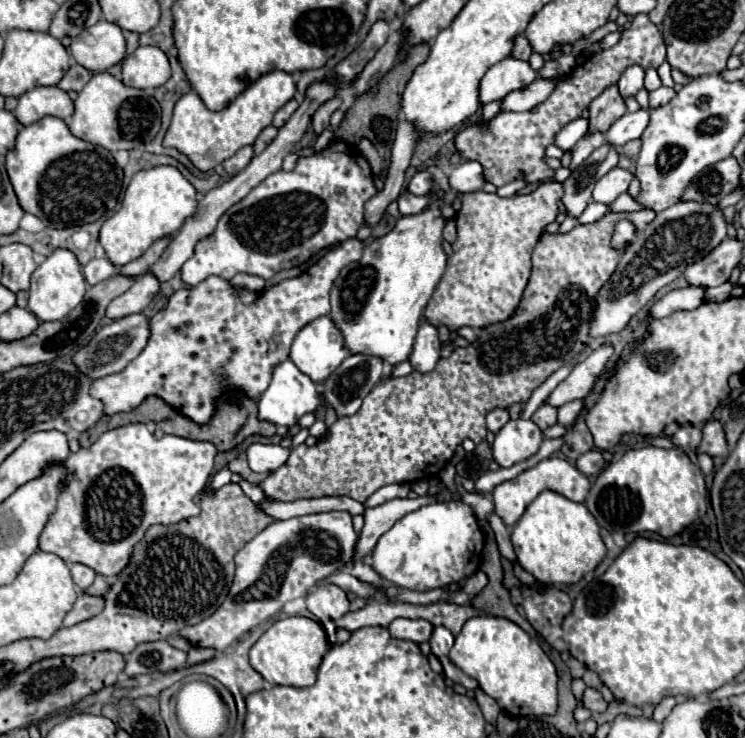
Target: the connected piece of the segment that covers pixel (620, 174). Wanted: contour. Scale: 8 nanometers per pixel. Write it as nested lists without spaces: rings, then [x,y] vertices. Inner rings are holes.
[[[612,168],[608,174],[604,174],[596,182],[596,188],[592,192],[592,200],[600,202],[600,204],[612,204],[622,192],[628,190],[632,178],[634,176],[628,170],[624,170],[624,168]]]

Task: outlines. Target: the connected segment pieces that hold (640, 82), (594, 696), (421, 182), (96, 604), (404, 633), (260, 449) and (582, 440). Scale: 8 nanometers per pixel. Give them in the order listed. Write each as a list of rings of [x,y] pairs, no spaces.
[[[638,64],[626,68],[626,72],[618,80],[618,88],[624,98],[636,96],[636,92],[644,88],[644,68],[640,68]]]
[[[586,688],[584,690],[584,696],[582,696],[582,704],[584,708],[588,708],[592,714],[600,714],[606,710],[606,702],[602,698],[602,694],[598,690],[592,690],[592,688]]]
[[[418,170],[418,172],[412,176],[410,184],[408,184],[408,190],[410,190],[412,194],[416,194],[416,196],[428,194],[432,188],[434,188],[434,178],[432,178],[432,174],[428,174],[428,172],[424,172],[424,170]]]
[[[78,596],[74,608],[66,614],[64,618],[64,626],[74,626],[82,620],[88,620],[92,616],[96,616],[104,606],[104,600],[100,596]]]
[[[396,618],[388,630],[394,638],[400,638],[400,640],[412,640],[416,644],[420,642],[428,642],[430,634],[432,634],[432,624],[428,620],[424,619],[408,619],[408,618]]]
[[[252,444],[248,448],[248,464],[254,472],[274,472],[290,456],[290,448],[278,444]]]
[[[580,416],[576,420],[576,426],[564,436],[564,446],[562,446],[562,454],[568,460],[576,460],[580,454],[588,452],[594,448],[594,440],[592,434],[588,432],[588,426],[584,422],[584,418]]]

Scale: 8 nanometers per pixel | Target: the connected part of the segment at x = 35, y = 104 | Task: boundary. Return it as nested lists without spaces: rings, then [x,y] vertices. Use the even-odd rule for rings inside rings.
[[[36,86],[18,98],[14,116],[20,124],[28,126],[44,116],[58,116],[68,120],[74,114],[74,102],[58,86]]]

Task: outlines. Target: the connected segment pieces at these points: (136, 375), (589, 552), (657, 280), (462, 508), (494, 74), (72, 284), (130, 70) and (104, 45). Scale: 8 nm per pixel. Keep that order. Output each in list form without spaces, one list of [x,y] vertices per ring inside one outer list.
[[[346,240],[334,252],[326,252],[298,278],[258,292],[236,290],[224,278],[210,276],[198,286],[178,290],[164,310],[150,318],[146,348],[118,374],[92,382],[92,396],[104,404],[104,414],[130,412],[146,396],[158,396],[196,424],[206,424],[214,414],[214,402],[226,388],[240,388],[258,398],[272,380],[272,368],[290,354],[296,332],[322,314],[330,314],[330,288],[344,266],[362,256],[364,244]]]
[[[544,490],[522,514],[512,530],[512,546],[518,562],[542,584],[574,584],[584,574],[592,572],[606,556],[606,546],[600,538],[596,518],[584,504],[572,502],[566,496]]]
[[[678,202],[668,210],[660,212],[652,224],[644,232],[640,232],[638,240],[620,256],[616,272],[596,294],[596,304],[592,308],[592,324],[588,336],[608,336],[614,332],[622,332],[632,316],[638,314],[654,294],[678,278],[688,264],[704,258],[726,238],[728,222],[722,212],[712,204],[698,202]]]
[[[460,500],[434,502],[400,518],[380,536],[372,550],[372,568],[388,582],[426,592],[454,582],[464,582],[480,566],[484,536],[470,506]]]
[[[506,56],[484,74],[480,84],[480,102],[488,104],[494,100],[500,100],[508,92],[520,90],[532,84],[536,78],[538,78],[538,72],[532,70],[528,62],[518,60],[514,56]]]
[[[58,248],[32,274],[28,310],[32,310],[40,320],[62,320],[72,308],[80,304],[84,292],[86,292],[86,280],[82,276],[76,256],[66,248]]]
[[[140,46],[122,62],[122,82],[134,88],[158,88],[172,76],[166,54],[156,46]]]
[[[100,20],[92,28],[84,28],[80,36],[72,38],[70,52],[86,70],[104,72],[126,56],[126,40],[118,24]]]

